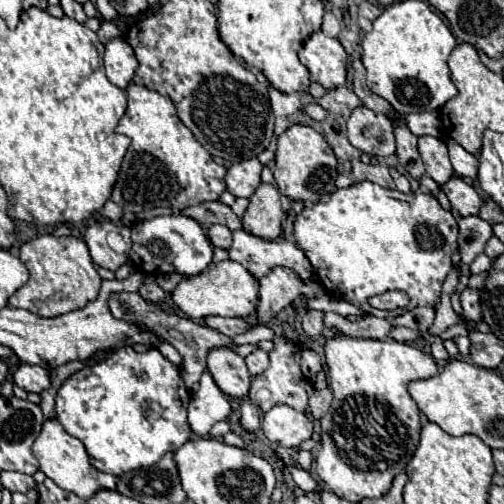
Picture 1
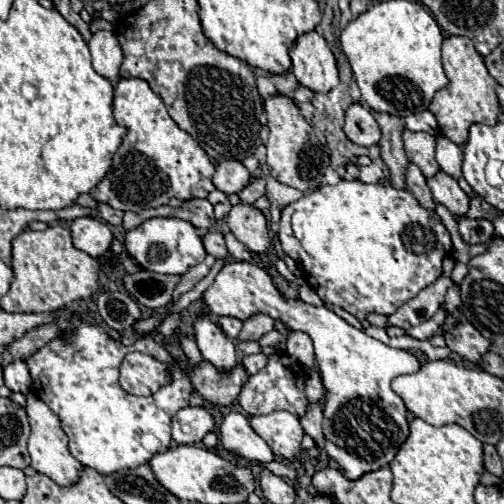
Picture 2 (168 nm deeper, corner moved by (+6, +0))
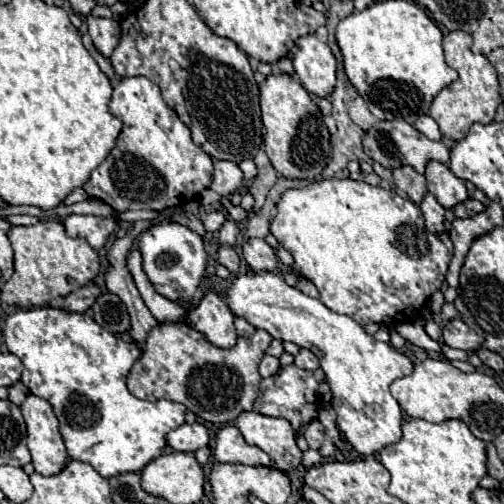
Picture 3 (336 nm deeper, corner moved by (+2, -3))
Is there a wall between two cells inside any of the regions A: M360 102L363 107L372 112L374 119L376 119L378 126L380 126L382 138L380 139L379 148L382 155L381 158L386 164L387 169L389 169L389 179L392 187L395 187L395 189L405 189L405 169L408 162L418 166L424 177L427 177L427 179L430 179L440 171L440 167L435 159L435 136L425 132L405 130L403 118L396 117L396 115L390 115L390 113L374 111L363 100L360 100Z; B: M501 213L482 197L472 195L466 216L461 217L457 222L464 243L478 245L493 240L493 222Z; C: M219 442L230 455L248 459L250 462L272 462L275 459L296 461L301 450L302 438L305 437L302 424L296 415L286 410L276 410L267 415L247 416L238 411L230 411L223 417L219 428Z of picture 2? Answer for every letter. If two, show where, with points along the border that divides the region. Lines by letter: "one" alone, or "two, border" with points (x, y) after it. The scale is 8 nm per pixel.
A: two, border (405, 130), (402, 133), (403, 149), (409, 161)
B: two, border (466, 216), (485, 218), (492, 222)
C: two, border (249, 416), (251, 428), (266, 443), (276, 458)

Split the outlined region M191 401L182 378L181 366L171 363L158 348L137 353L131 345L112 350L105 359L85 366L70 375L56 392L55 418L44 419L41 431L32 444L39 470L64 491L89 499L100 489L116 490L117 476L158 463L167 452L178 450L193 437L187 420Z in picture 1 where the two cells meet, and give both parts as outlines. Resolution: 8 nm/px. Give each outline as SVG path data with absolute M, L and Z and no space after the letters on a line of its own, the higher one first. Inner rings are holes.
M123 345L122 347L112 350L105 359L101 359L98 363L85 366L81 371L70 375L68 379L60 385L60 388L56 392L55 400L55 419L57 419L72 437L79 439L84 444L86 452L89 455L89 461L93 467L96 467L98 471L102 473L108 473L115 476L126 474L126 472L143 469L158 463L162 456L167 452L174 452L178 450L188 439L193 437L193 433L190 431L190 426L187 420L187 409L191 401L191 391L188 390L182 378L181 366L171 363L169 359L166 359L158 348L152 346L148 348L146 352L137 353L134 351L131 345Z
M55 418L44 419L38 438L32 444L32 452L38 459L39 470L43 471L46 478L52 479L64 491L70 491L82 499L89 499L100 489L116 490L117 476L102 473L93 467L84 444L67 433Z

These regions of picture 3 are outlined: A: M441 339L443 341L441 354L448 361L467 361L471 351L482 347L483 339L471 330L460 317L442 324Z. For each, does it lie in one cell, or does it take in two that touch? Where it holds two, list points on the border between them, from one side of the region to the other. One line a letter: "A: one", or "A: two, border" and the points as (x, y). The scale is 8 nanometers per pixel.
A: two, border (443, 342), (450, 347), (458, 347), (468, 353)

